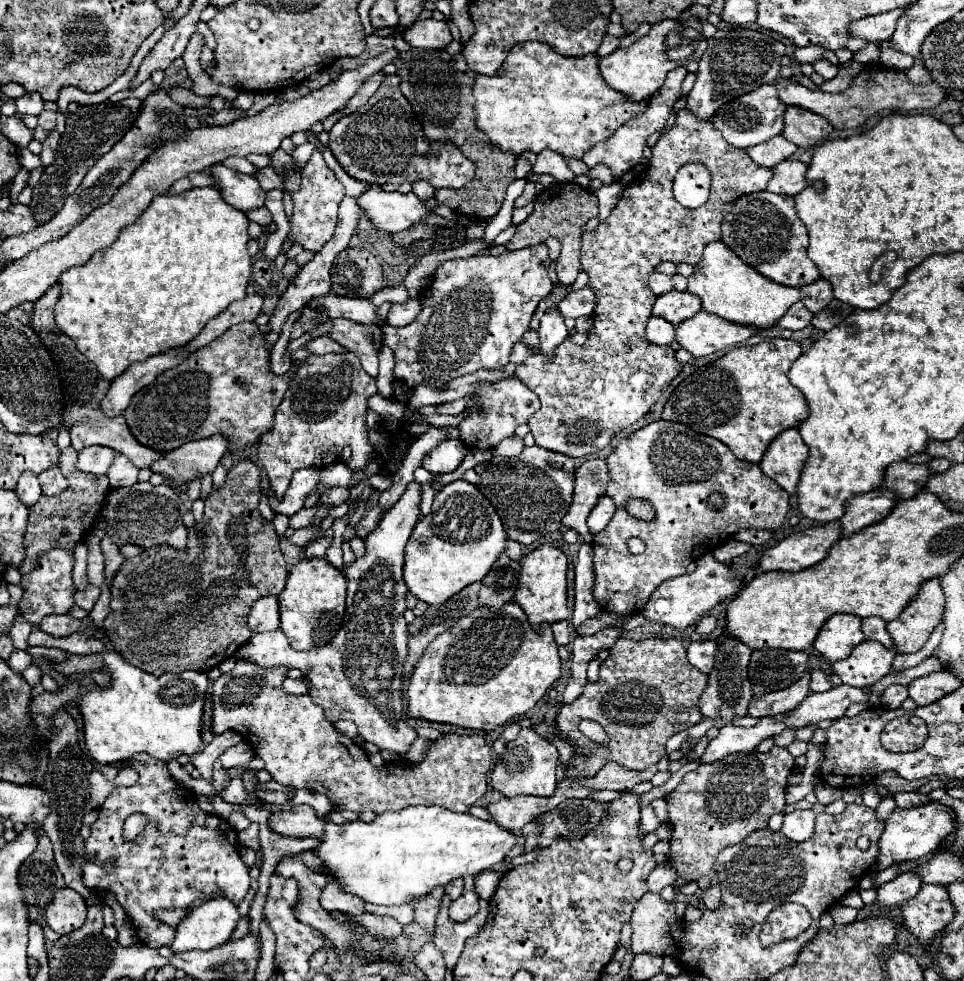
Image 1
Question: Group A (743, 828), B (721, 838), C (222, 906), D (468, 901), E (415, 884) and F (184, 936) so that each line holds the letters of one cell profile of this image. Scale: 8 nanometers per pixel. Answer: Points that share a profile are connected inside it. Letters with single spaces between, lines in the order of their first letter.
A B
C F
D
E

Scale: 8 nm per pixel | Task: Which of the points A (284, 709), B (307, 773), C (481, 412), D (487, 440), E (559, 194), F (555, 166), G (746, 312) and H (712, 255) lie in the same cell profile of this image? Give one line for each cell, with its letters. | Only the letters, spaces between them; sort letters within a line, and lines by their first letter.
A B
C D
E
F
G H

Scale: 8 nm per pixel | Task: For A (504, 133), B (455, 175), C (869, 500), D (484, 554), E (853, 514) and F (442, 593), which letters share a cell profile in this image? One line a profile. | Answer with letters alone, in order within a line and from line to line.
A
B
C E
D F

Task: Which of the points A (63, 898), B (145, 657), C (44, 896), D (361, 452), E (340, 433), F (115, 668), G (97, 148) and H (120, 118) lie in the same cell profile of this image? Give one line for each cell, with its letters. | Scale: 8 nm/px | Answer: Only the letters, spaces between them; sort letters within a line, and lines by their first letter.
A
B
C
D E
F
G H

